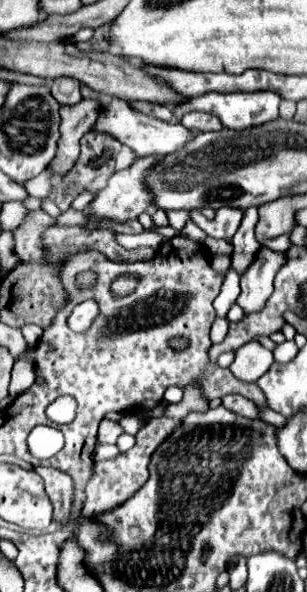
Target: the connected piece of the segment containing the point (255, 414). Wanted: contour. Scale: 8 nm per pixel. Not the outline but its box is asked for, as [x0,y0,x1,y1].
[223,394,261,420]

